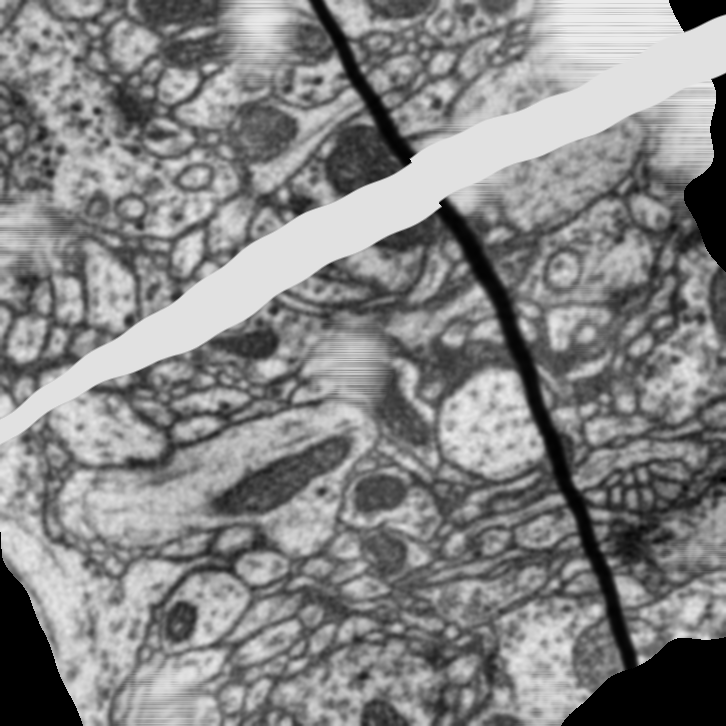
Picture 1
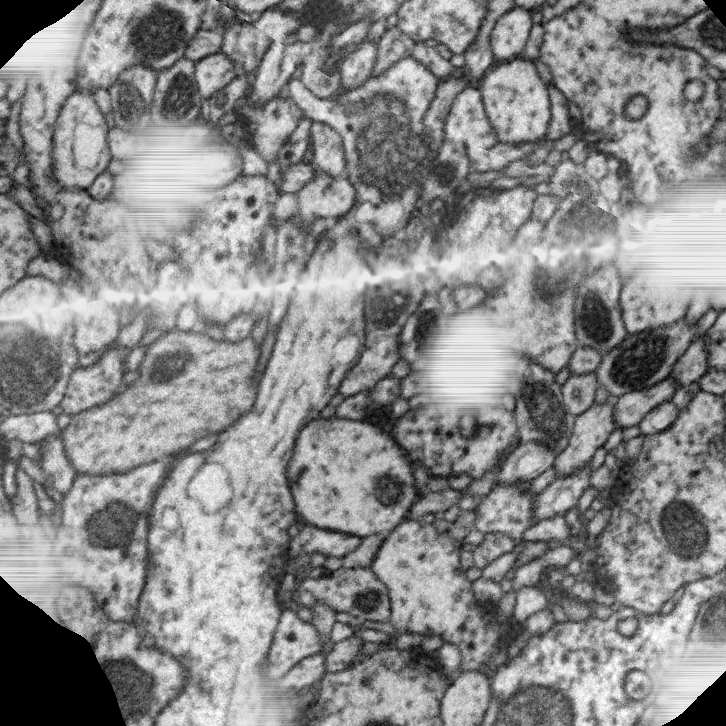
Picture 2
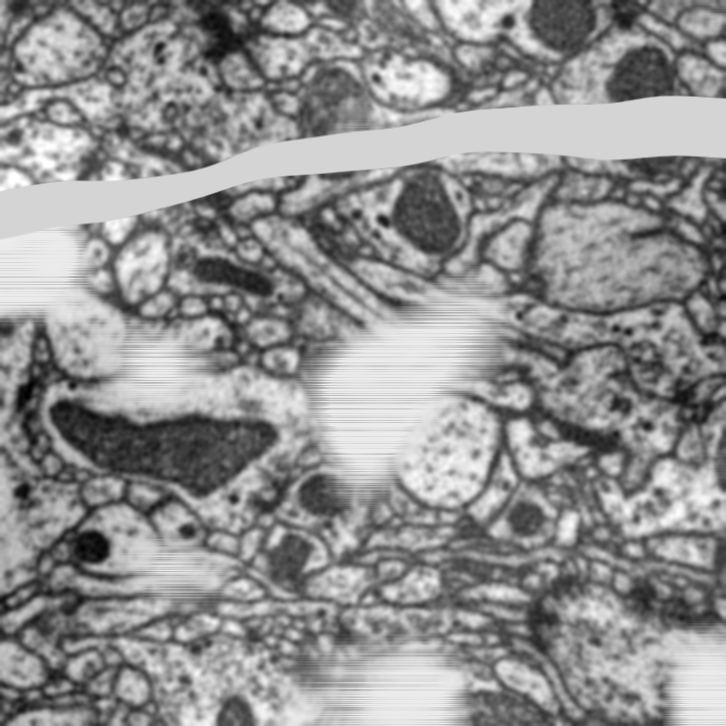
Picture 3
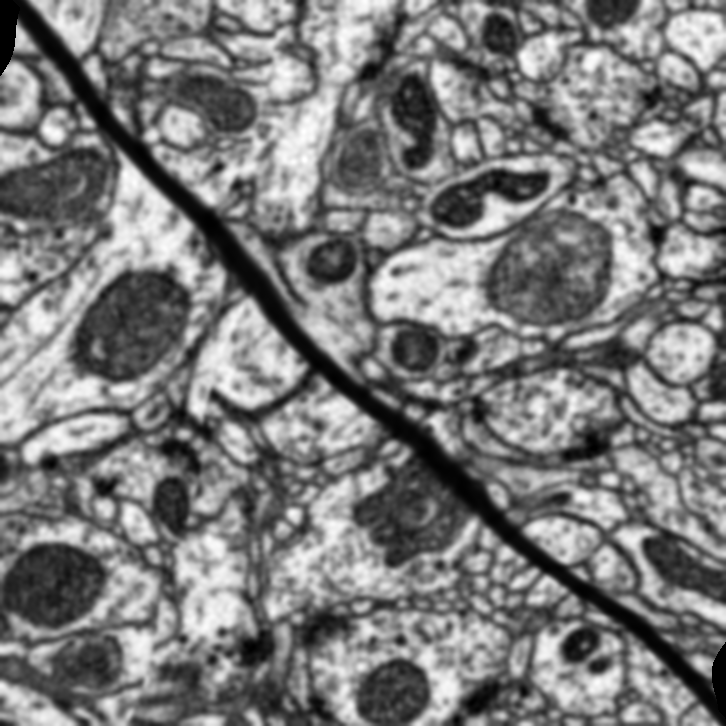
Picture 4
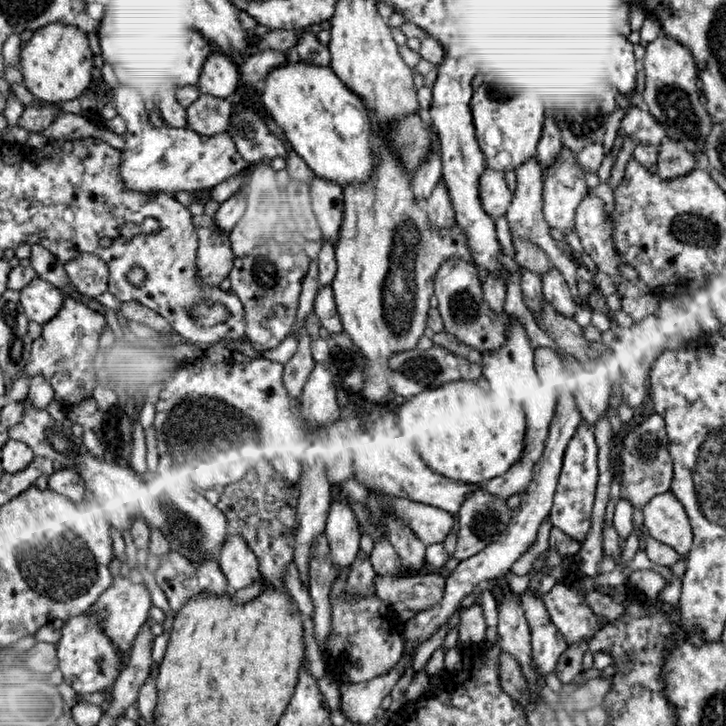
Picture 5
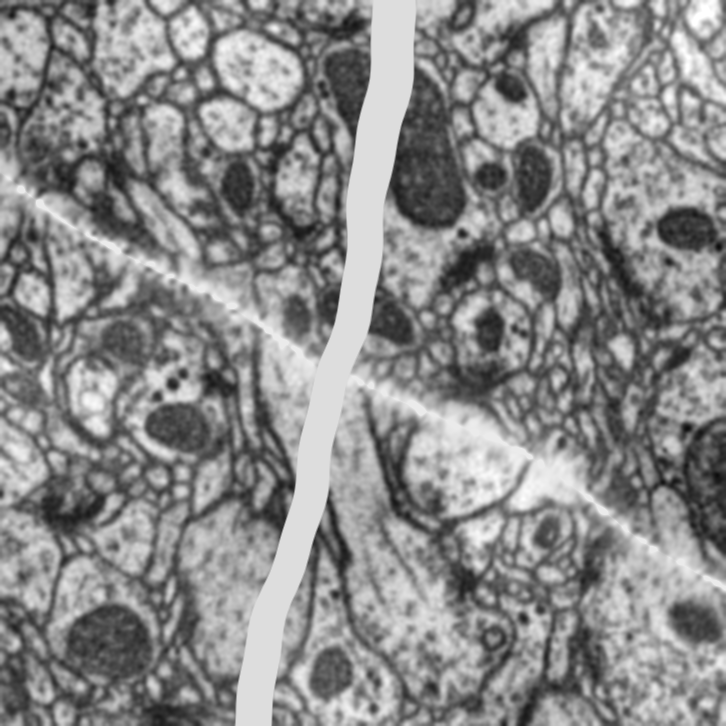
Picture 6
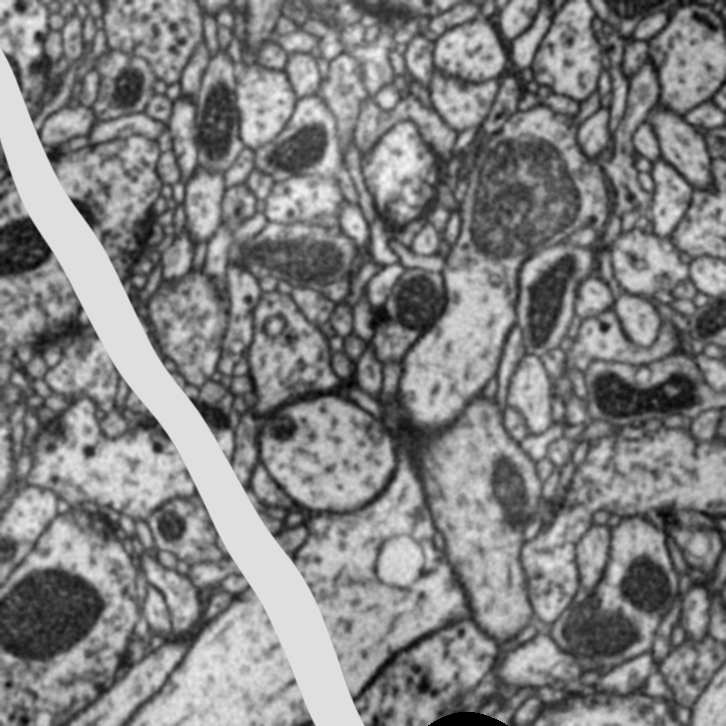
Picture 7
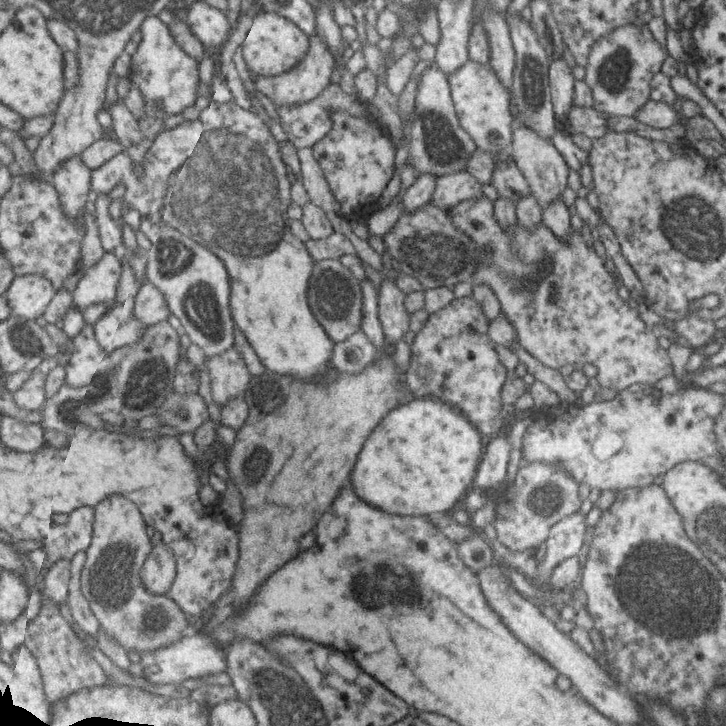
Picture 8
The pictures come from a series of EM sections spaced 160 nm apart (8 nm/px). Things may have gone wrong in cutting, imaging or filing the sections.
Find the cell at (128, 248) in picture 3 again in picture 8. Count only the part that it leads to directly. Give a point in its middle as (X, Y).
(314, 73)

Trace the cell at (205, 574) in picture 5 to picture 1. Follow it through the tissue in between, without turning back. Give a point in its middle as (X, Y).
(425, 110)

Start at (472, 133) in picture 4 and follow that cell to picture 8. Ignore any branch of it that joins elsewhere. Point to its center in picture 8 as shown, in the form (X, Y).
(149, 309)

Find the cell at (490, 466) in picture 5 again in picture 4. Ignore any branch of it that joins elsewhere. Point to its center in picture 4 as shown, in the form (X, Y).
(260, 345)

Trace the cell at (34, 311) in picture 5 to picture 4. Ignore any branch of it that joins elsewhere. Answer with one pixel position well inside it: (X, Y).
(540, 58)

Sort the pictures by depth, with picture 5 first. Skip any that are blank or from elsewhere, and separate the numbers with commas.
5, 1, 3, 6, 2, 7, 8, 4

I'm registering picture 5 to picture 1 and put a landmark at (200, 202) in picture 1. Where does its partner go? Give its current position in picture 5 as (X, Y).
(163, 270)

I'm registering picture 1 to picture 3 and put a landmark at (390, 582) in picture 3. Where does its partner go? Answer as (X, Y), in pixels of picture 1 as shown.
(487, 545)

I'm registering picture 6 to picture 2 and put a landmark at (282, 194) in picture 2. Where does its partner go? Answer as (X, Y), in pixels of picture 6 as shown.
(169, 315)

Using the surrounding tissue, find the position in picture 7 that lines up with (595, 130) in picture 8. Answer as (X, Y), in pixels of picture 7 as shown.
(151, 134)

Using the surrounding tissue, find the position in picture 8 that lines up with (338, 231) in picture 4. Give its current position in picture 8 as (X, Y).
(244, 402)

